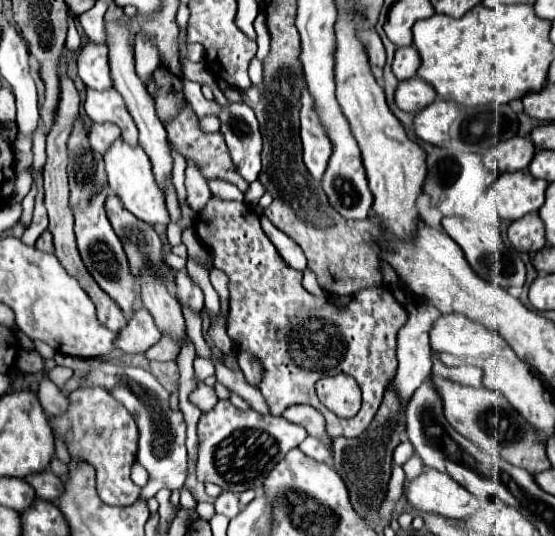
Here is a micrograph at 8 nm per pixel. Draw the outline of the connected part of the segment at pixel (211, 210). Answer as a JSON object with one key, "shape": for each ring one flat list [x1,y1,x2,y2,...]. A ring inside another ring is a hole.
{"shape":[[211,197,205,207,197,215,195,231,201,239,201,243,209,249,213,257,213,267,225,271,229,277,229,293,231,293,231,305,229,305,229,321,227,321,227,333,237,345,239,351,251,351,263,361,265,375,259,383,259,391,263,393,265,401,271,407,273,415,281,415,285,407,295,403,305,403,315,407,327,421,329,437,335,439,339,435,343,437,357,437,361,435,369,423,373,421,383,395,391,383,391,379,397,373,397,333,407,323,407,309,393,297,389,289,383,285,379,289,363,289,355,297,355,303,349,303,347,307,335,309,335,305,323,297,315,297,301,285,301,271,291,269,283,257,277,253,275,245,269,237,263,233,259,225,259,215,247,207,245,203,237,201,223,201,219,197],[347,373,351,375,363,393,361,409,355,417,341,419,333,417,333,413,321,405,315,393,315,383,321,377,327,375,339,375]]}

